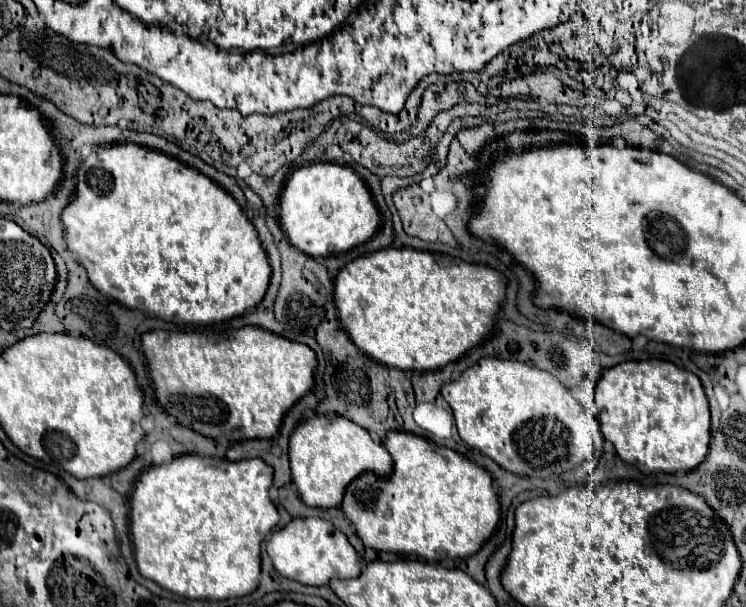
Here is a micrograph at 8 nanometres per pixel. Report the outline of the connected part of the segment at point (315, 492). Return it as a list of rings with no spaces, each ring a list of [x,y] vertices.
[[[316,415],[302,425],[290,437],[290,469],[292,481],[300,493],[300,499],[310,507],[338,507],[346,485],[368,471],[388,475],[392,459],[388,451],[374,443],[366,429],[340,415]]]

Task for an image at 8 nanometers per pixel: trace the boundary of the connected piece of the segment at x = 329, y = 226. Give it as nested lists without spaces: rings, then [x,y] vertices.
[[[312,163],[298,167],[280,193],[280,227],[290,245],[310,257],[332,257],[366,243],[380,225],[366,183],[346,165]]]

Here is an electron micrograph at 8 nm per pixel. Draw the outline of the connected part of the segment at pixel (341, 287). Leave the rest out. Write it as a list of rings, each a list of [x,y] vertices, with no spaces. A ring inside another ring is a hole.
[[[388,247],[358,257],[340,269],[334,281],[334,303],[344,331],[362,353],[388,367],[432,371],[456,361],[490,333],[504,301],[504,289],[502,275],[490,267],[452,261],[440,253],[410,247]]]

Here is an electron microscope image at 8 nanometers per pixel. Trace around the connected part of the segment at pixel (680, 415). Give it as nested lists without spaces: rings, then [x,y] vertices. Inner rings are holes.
[[[660,359],[624,361],[602,373],[600,381],[596,383],[594,397],[604,439],[614,445],[624,463],[638,467],[642,473],[690,471],[706,457],[710,445],[710,411],[702,383],[694,373],[678,369],[674,363]]]

